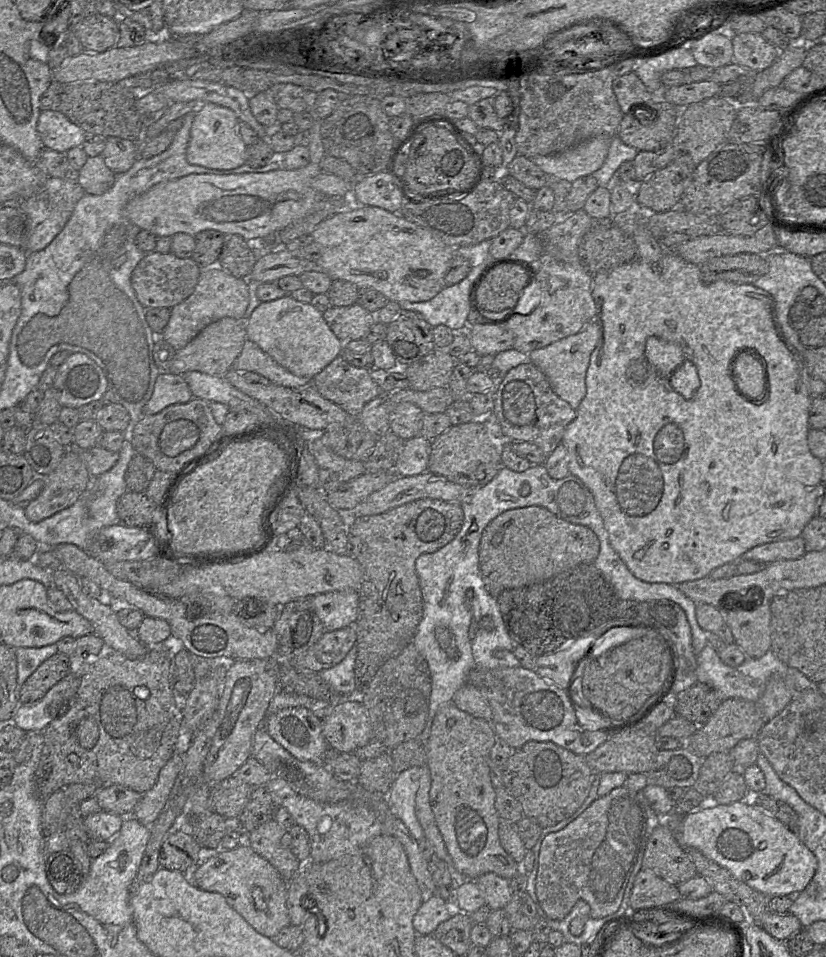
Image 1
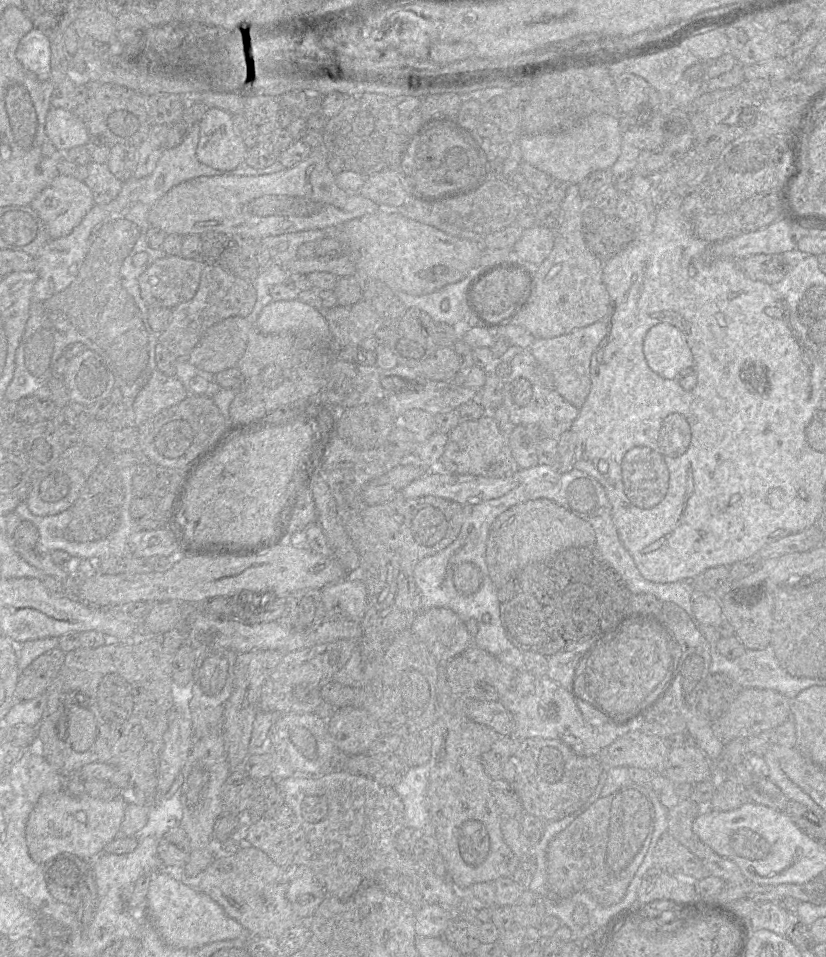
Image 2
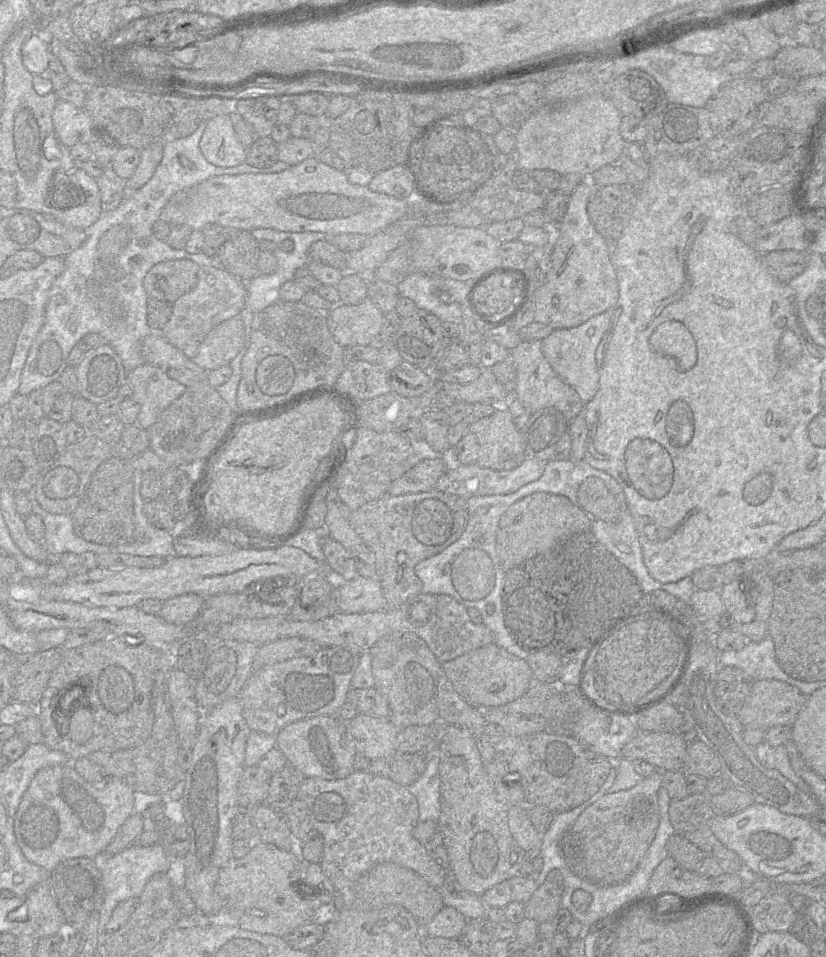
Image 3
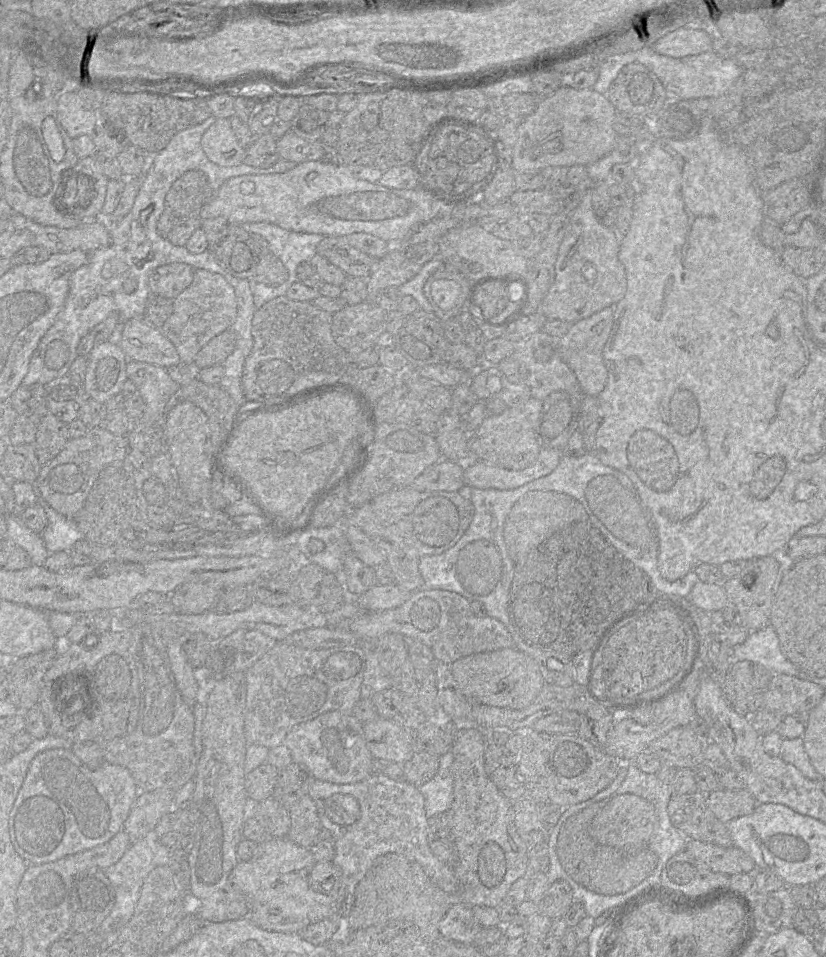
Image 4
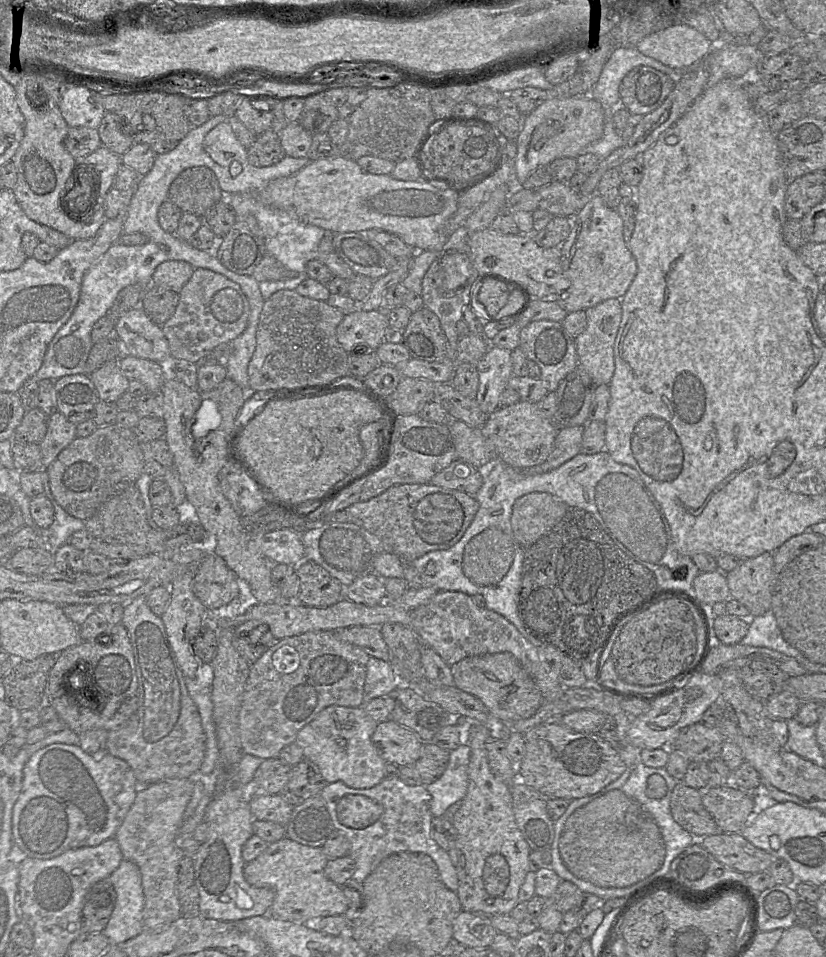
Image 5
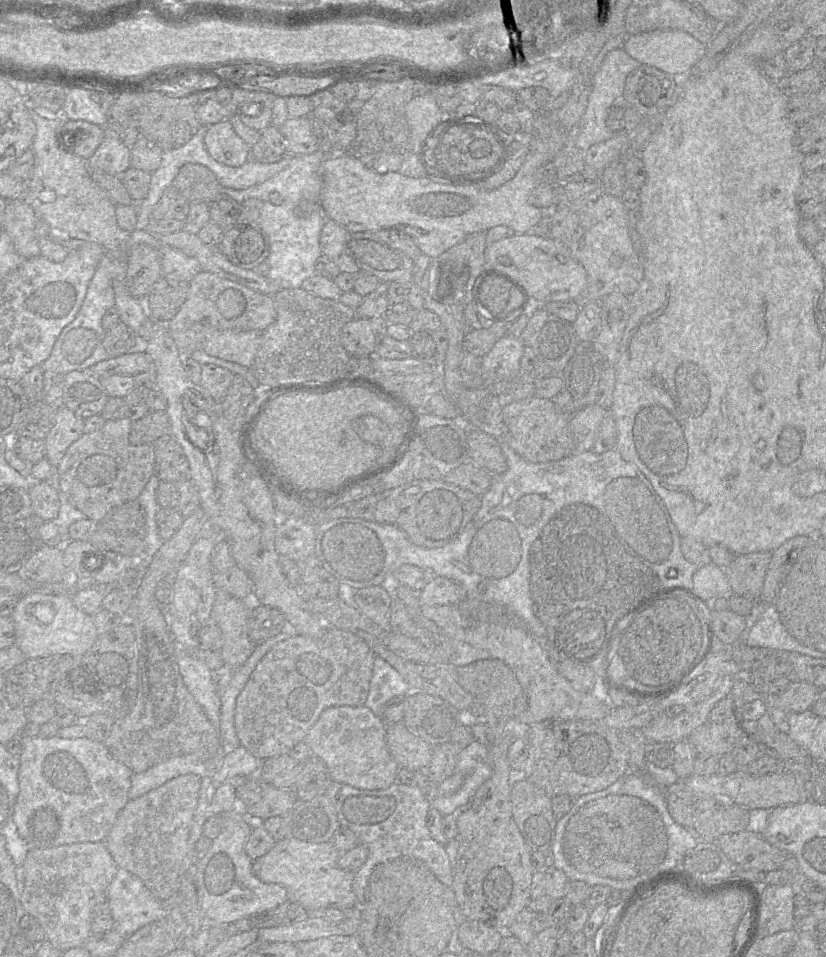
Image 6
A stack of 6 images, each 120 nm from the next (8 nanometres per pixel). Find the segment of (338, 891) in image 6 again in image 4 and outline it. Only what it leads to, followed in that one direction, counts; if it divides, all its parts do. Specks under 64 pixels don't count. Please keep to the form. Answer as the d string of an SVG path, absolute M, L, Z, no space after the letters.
M287 838L259 843L248 861L240 861L229 874L230 885L246 899L248 918L258 927L274 932L301 933L306 927L337 915L337 899L314 891L309 876L316 860L309 850Z

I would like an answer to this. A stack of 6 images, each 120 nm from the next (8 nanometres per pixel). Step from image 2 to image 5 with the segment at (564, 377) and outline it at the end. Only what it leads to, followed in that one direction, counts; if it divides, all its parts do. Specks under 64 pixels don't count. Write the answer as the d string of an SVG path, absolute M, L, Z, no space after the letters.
M612 298L605 300L592 308L586 310L586 328L575 337L575 346L578 363L591 376L594 383L609 385L614 370L614 343L622 319L621 299Z

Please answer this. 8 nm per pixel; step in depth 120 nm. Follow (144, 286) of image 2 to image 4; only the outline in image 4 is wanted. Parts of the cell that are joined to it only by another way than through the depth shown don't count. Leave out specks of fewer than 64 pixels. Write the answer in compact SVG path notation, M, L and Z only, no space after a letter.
M186 263L158 266L149 276L150 293L174 299L192 283L193 277L194 269Z

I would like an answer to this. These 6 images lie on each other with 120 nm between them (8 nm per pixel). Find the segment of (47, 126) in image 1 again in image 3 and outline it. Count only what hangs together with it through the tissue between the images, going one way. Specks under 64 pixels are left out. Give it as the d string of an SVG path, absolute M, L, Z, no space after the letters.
M58 100L52 113L54 129L60 140L71 148L77 143L87 143L94 135L94 124L85 109Z

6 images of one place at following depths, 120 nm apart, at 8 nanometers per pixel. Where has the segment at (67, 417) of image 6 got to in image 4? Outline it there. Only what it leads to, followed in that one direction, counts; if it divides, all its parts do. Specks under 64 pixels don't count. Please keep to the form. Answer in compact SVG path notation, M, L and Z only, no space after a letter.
M48 413L41 422L34 441L34 449L41 466L53 460L69 441L68 424Z

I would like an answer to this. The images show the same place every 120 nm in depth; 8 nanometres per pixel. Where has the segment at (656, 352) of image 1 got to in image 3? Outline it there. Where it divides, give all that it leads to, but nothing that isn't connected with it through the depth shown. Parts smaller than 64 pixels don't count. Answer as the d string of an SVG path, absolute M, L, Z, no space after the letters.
M681 322L661 323L649 338L652 349L674 359L682 371L688 371L697 362L697 347L688 328Z

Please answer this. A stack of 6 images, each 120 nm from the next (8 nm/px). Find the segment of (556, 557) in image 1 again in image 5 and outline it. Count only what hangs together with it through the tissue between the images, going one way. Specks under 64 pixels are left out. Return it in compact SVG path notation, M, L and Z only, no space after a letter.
M534 491L521 496L513 505L510 519L516 540L523 548L529 548L571 508L549 492Z

